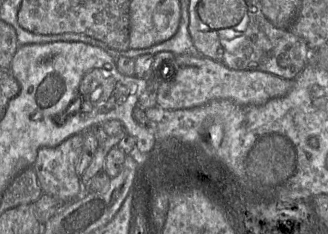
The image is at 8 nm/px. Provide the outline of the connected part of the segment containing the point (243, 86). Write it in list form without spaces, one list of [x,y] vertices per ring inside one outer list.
[[[196,54],[174,56],[174,74],[170,80],[161,82],[157,92],[157,105],[166,110],[194,108],[211,100],[230,100],[239,105],[262,105],[273,98],[285,96],[294,85],[294,80],[285,79],[257,70],[235,70],[211,58]]]

